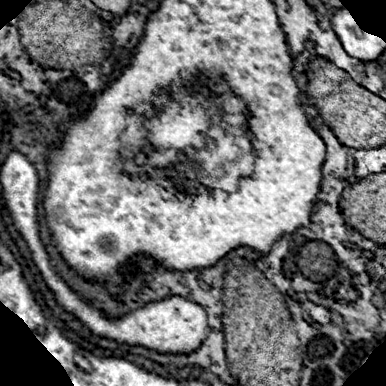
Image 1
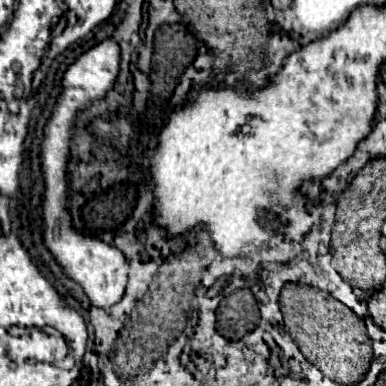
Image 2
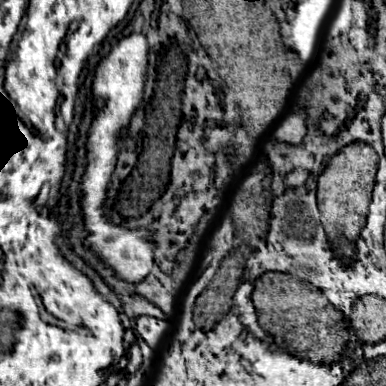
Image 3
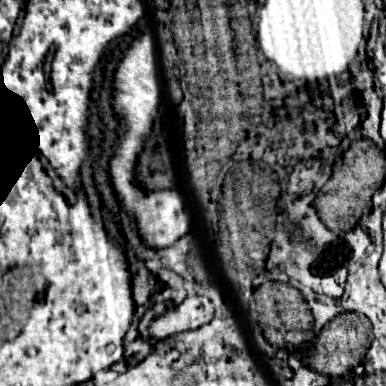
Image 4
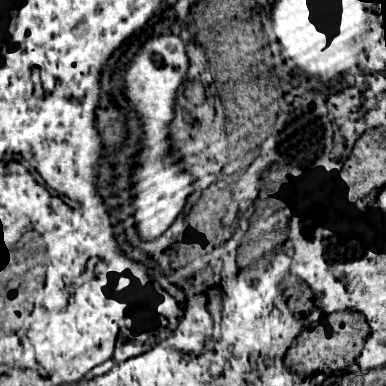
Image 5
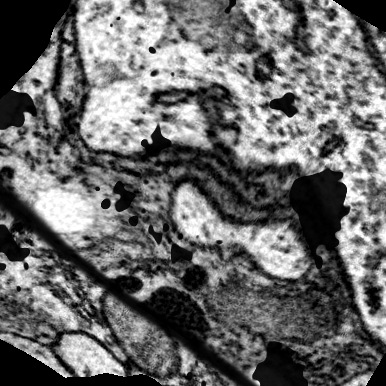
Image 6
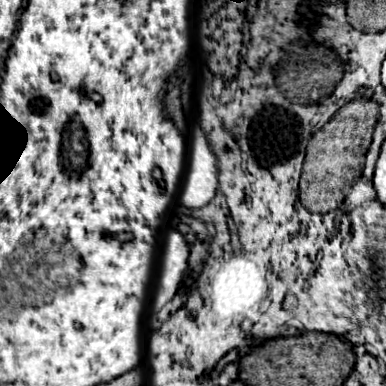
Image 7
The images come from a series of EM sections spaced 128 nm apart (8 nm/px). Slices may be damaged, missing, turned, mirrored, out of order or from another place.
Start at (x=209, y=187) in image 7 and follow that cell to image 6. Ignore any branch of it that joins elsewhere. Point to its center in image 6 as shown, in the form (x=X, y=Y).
(x=192, y=216)

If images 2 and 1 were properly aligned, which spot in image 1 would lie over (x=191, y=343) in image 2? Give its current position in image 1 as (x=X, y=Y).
(x=297, y=305)

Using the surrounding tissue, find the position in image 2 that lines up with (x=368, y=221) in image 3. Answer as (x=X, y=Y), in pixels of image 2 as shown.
(x=381, y=220)

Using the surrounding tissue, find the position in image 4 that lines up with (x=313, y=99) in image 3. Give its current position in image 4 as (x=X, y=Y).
(x=320, y=108)

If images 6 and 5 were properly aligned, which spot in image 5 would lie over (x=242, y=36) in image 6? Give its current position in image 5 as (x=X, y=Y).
(x=27, y=226)

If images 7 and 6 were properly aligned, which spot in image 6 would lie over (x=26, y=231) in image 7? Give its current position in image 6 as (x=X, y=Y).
(x=241, y=28)

